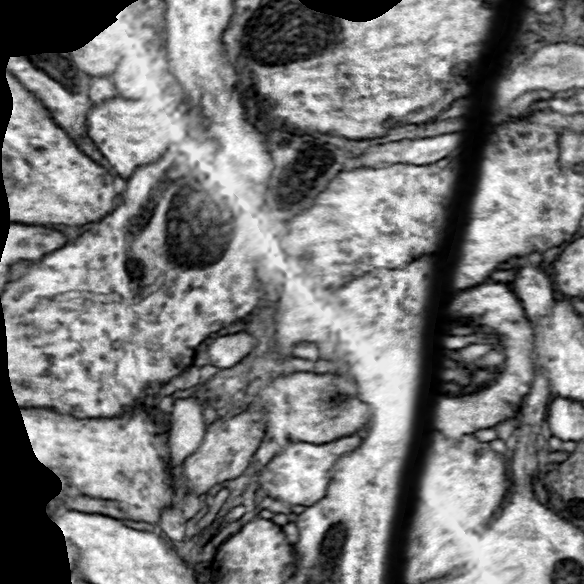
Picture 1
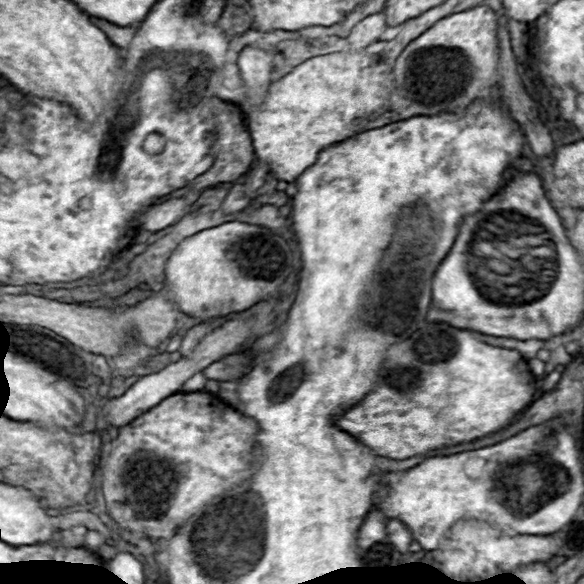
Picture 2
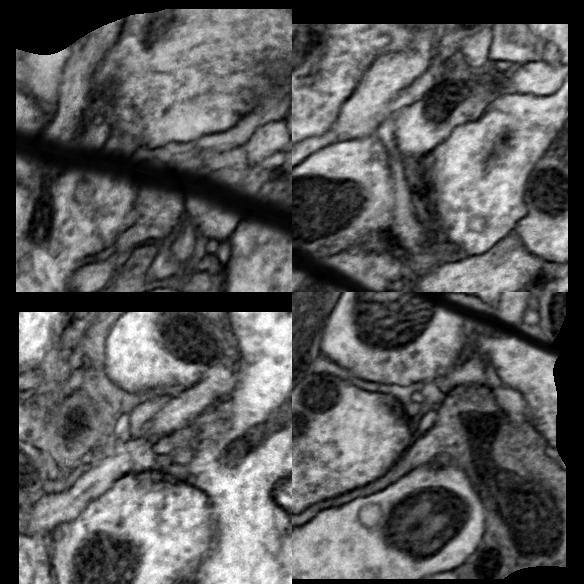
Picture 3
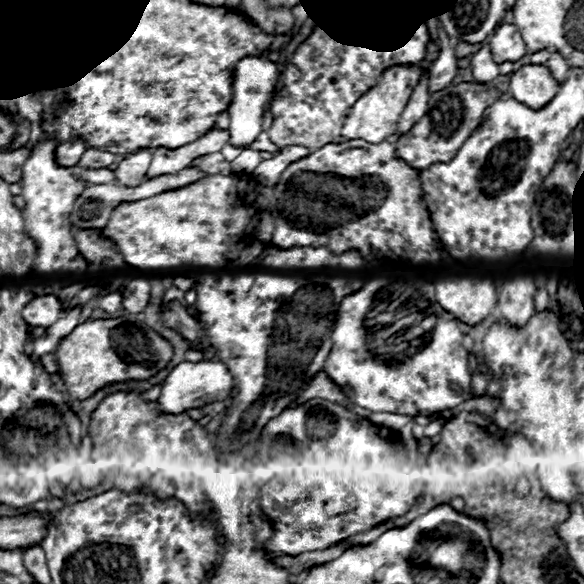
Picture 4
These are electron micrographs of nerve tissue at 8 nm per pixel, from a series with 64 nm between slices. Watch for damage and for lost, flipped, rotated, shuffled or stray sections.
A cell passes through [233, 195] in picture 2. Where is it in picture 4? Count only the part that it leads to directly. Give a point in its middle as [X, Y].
[114, 302]

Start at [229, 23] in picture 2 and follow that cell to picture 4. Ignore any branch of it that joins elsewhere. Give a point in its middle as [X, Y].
[91, 160]

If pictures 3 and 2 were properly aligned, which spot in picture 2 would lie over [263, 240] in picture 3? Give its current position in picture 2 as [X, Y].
[330, 178]

